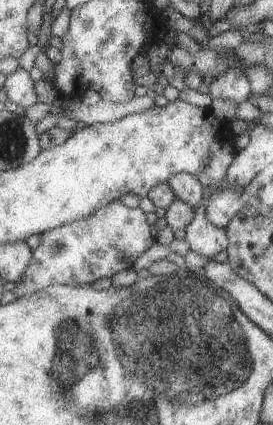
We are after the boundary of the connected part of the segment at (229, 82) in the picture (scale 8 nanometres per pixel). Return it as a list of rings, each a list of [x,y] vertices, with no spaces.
[[[232,68],[220,74],[211,87],[214,98],[230,99],[238,103],[248,101],[253,93],[253,85],[249,75],[240,68]]]

